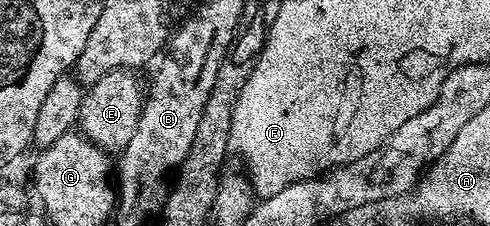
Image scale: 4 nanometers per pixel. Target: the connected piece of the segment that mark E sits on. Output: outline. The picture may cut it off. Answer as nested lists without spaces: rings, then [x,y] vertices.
[[[128,68],[112,70],[91,83],[84,93],[77,121],[79,131],[107,153],[116,154],[124,150],[134,136],[144,101],[144,92],[142,88],[140,90],[135,74]]]

